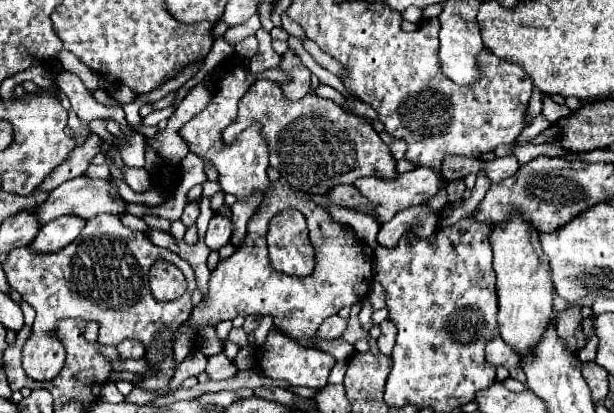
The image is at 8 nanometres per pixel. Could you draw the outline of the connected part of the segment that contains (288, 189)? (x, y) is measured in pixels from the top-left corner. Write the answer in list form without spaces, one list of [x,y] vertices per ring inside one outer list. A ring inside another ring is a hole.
[[[285,179],[269,183],[262,202],[257,208],[259,211],[247,223],[243,243],[229,259],[221,259],[217,269],[211,273],[209,293],[205,301],[193,309],[189,321],[195,325],[195,331],[199,331],[203,325],[217,325],[219,321],[235,319],[237,315],[273,315],[273,323],[279,331],[293,339],[311,341],[315,329],[319,329],[327,317],[361,301],[369,293],[373,283],[373,249],[365,241],[357,239],[351,227],[335,221],[325,207],[319,207],[305,191],[293,187]],[[287,207],[295,207],[307,217],[315,259],[321,261],[321,265],[315,265],[313,273],[307,277],[285,275],[275,271],[269,263],[265,249],[269,218]]]

